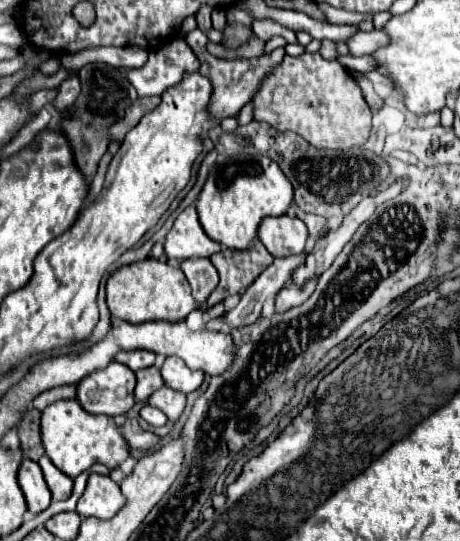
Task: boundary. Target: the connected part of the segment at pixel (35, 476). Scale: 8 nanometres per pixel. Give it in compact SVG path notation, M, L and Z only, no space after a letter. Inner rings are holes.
M25 457L19 467L19 485L25 493L27 507L33 515L37 515L49 507L51 491L43 479L41 467L35 461L31 461L29 457Z

